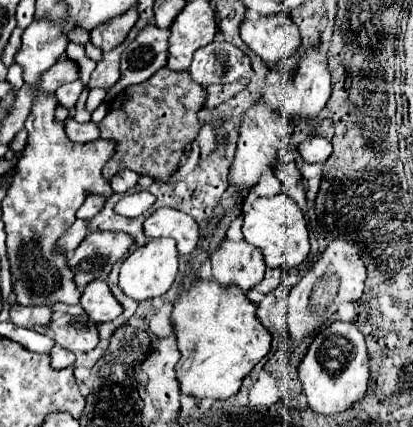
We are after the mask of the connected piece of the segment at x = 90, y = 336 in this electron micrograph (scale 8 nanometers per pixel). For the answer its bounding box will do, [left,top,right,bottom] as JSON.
[49,313,99,353]

